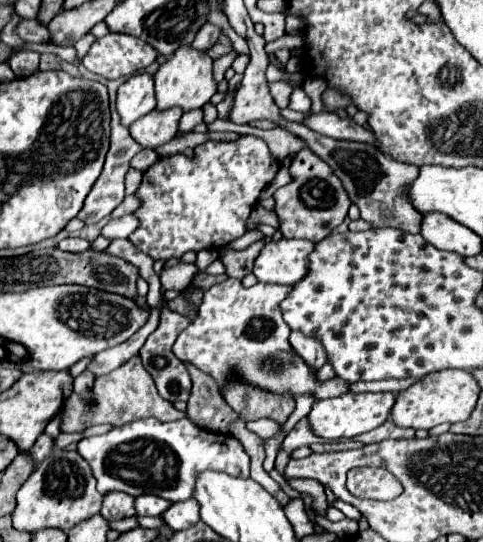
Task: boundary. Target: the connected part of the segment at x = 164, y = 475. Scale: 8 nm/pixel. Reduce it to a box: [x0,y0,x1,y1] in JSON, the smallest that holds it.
[77,417,249,503]

